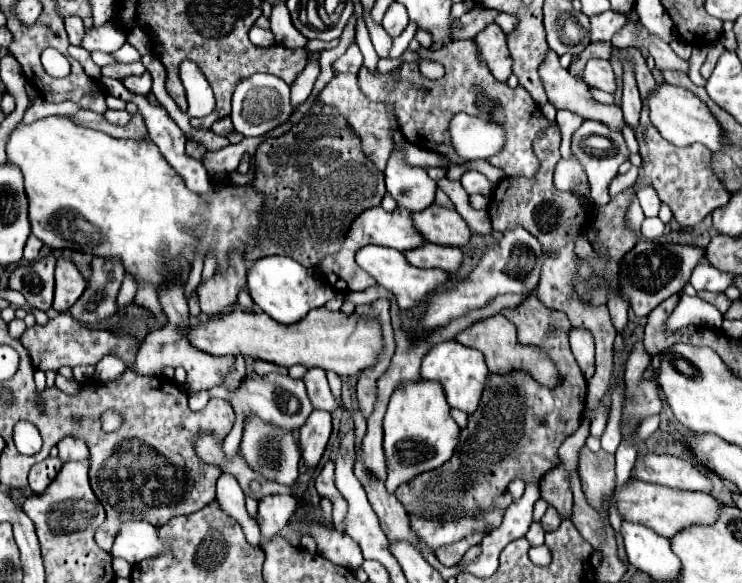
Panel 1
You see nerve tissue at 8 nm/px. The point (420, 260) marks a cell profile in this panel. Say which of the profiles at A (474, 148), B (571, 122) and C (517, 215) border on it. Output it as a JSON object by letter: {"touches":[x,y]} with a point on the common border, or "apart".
{"A":"apart","B":"apart","C":"apart"}

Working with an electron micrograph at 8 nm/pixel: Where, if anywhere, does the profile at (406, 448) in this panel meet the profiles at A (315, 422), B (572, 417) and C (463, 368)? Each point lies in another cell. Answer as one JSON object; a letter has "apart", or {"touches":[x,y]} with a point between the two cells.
{"A":"apart","B":{"touches":[432,468]},"C":{"touches":[442,387]}}

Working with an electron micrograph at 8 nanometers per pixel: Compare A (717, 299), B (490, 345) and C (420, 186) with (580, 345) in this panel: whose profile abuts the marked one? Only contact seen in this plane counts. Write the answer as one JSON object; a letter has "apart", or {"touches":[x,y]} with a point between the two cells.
{"A":"apart","B":"apart","C":"apart"}

